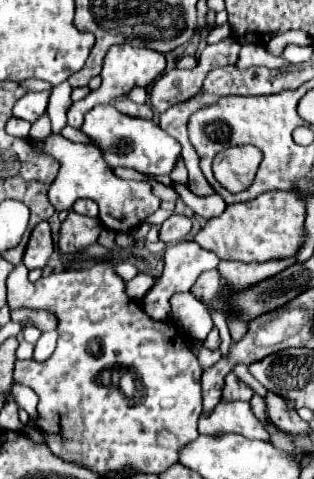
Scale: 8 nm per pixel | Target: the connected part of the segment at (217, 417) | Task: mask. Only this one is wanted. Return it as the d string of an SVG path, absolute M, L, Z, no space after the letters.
M219 402L213 412L201 414L201 434L241 434L253 440L269 440L263 424L251 414L249 402Z

